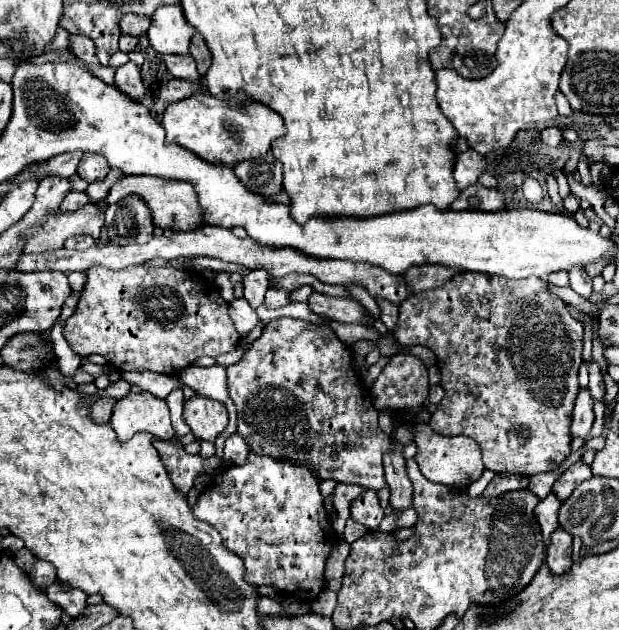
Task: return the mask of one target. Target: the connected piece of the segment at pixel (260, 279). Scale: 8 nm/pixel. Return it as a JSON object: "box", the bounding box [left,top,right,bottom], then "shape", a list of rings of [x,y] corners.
{"box":[243,270,269,308],"shape":[[[251,270],[243,278],[243,288],[245,288],[245,300],[251,304],[251,308],[259,308],[269,288],[269,274],[265,270]]]}

